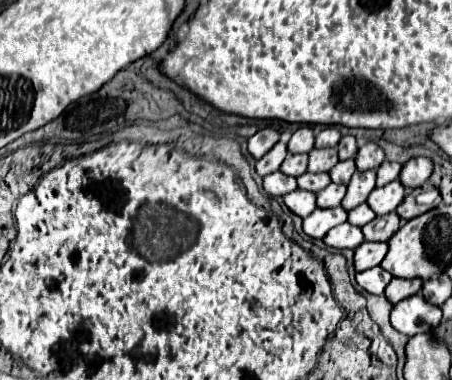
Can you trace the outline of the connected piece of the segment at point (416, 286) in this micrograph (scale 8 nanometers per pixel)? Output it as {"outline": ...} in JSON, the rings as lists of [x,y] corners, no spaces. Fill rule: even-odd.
{"outline":[[[393,278],[389,282],[389,286],[385,288],[385,298],[395,304],[395,302],[401,302],[403,298],[407,298],[409,294],[417,294],[423,286],[423,280],[421,278],[411,278],[411,280],[405,280],[405,278]]]}

